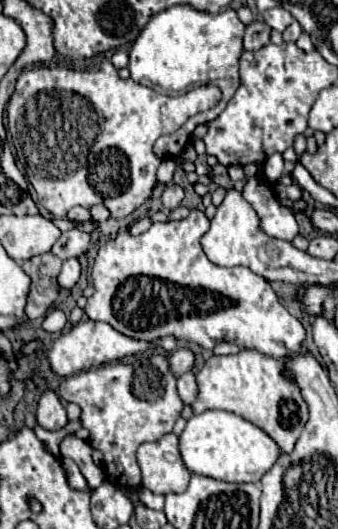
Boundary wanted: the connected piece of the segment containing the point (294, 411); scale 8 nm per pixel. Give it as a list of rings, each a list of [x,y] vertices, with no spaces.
[[[246,348],[232,356],[212,356],[196,374],[198,396],[192,410],[194,414],[206,410],[234,412],[262,428],[278,444],[280,452],[288,454],[308,420],[308,408],[298,386],[282,376],[282,368],[282,360]]]

